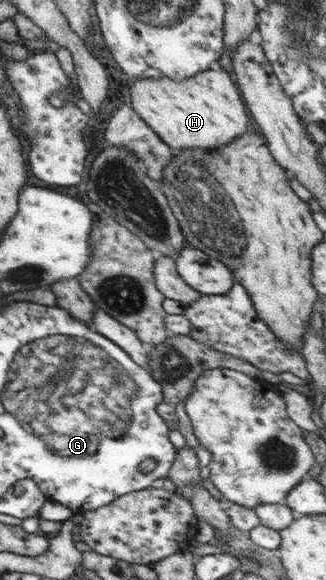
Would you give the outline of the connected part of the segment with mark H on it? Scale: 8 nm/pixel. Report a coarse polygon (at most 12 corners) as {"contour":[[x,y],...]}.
{"contour":[[224,69],[130,79],[135,112],[173,150],[252,129]]}

